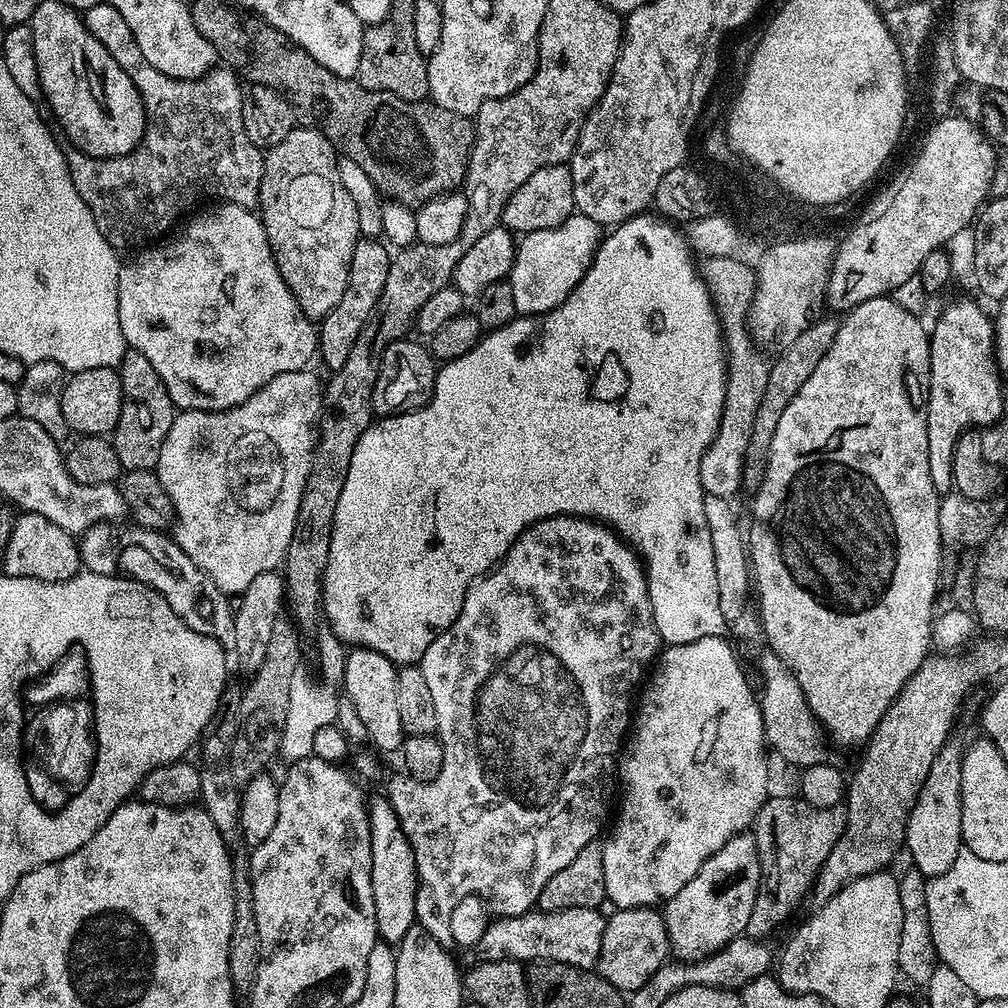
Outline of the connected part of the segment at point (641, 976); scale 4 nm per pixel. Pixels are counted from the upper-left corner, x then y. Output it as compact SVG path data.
M655 907L622 908L613 913L606 919L601 952L594 968L621 994L631 994L637 992L669 959L668 931L663 915Z

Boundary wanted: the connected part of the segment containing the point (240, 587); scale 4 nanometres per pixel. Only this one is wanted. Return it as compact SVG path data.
M283 372L278 374L262 390L258 390L246 402L232 407L225 412L185 412L177 415L170 426L170 434L166 434L166 442L162 442L162 454L155 466L157 478L162 482L166 494L170 496L174 513L174 539L192 561L207 574L226 594L239 594L258 578L258 574L275 572L283 565L284 555L290 546L290 538L294 534L294 522L298 518L298 502L302 502L302 494L306 490L306 478L310 474L312 452L316 449L318 439L318 421L322 407L322 380L312 372Z

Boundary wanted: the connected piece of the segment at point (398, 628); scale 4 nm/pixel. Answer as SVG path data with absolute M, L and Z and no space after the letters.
M651 214L652 216L648 215L632 216L626 222L615 225L609 231L612 233L609 236L607 233L601 239L592 259L592 265L586 270L582 282L578 282L578 286L574 286L574 290L568 296L567 300L563 300L557 308L552 308L549 312L540 312L537 316L520 314L506 326L485 331L481 335L480 341L469 352L453 360L443 361L439 365L436 381L434 382L434 390L427 404L416 409L415 412L401 412L399 416L385 416L377 419L365 430L362 438L358 438L358 446L354 446L354 458L350 458L350 470L346 474L346 486L342 486L342 498L338 498L338 510L334 514L333 535L330 538L330 554L333 558L336 558L340 556L340 535L343 534L344 528L349 528L352 531L352 572L336 572L337 561L335 559L330 559L326 562L326 570L324 571L322 616L325 621L328 619L328 624L332 627L330 629L331 635L337 641L340 642L341 640L342 643L348 644L347 646L374 650L397 666L419 665L420 659L423 658L430 646L430 642L437 634L445 632L454 622L454 618L458 618L458 614L464 605L468 588L472 585L472 582L480 579L484 573L491 572L503 560L504 555L508 552L508 547L523 534L525 528L546 519L548 516L595 518L599 523L611 528L621 540L631 545L636 555L642 561L644 577L648 580L648 597L650 598L650 606L652 607L654 626L665 645L685 644L686 642L694 642L698 638L723 635L724 629L722 627L724 627L726 621L722 618L722 610L718 610L718 606L716 605L718 578L714 578L714 542L710 542L710 526L706 526L706 510L704 509L706 493L702 486L700 467L702 466L702 454L710 446L710 442L714 442L714 434L718 434L718 426L720 425L722 410L726 402L728 362L724 350L724 337L720 327L720 317L716 315L716 306L712 302L712 295L710 295L708 287L705 286L704 280L700 277L697 261L692 261L694 253L688 243L687 235L681 229L679 232L676 229L679 227L675 223L669 222L656 214Z

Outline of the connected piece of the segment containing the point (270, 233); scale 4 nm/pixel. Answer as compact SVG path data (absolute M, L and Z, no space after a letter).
M303 126L293 127L292 132L286 134L286 138L282 138L282 142L267 149L258 217L266 230L266 238L272 247L276 265L290 294L294 294L298 306L307 314L309 321L323 320L326 314L330 314L330 310L334 310L334 306L338 306L342 299L342 290L346 290L350 258L354 254L357 240L361 239L361 234L354 198L346 194L346 186L342 186L338 174L337 149L319 130Z

